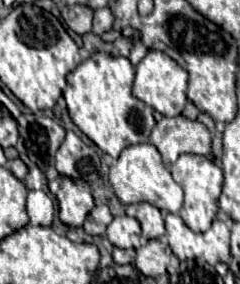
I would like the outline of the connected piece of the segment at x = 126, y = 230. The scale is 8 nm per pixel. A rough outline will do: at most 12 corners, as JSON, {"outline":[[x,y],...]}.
{"outline":[[129,215],[115,217],[107,239],[119,249],[133,247],[141,235]]}

